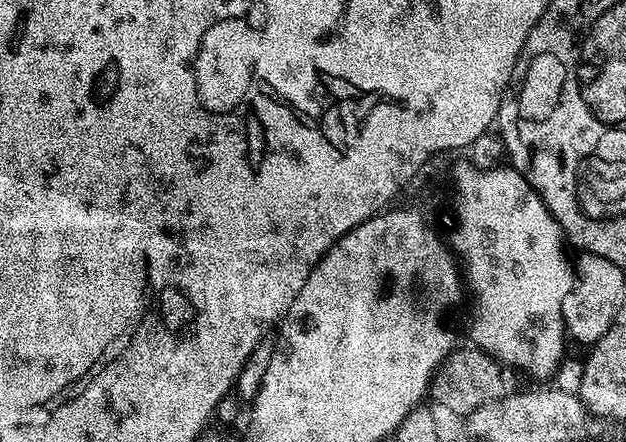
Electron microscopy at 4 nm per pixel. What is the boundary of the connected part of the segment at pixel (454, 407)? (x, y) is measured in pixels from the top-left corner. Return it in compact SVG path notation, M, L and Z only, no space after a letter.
M456 348L442 364L431 380L429 398L436 407L444 406L451 414L466 416L473 408L481 408L481 404L489 404L492 400L501 400L505 396L516 393L516 371L503 362L498 362L491 354L478 348L463 350Z

